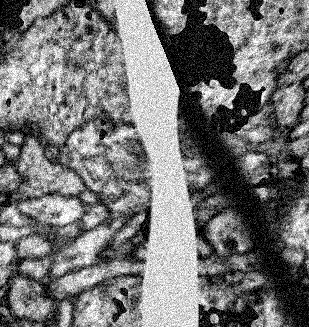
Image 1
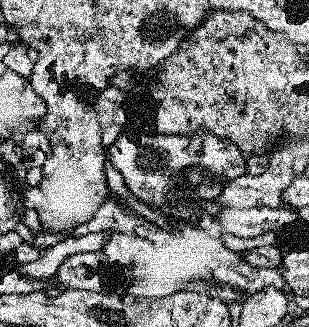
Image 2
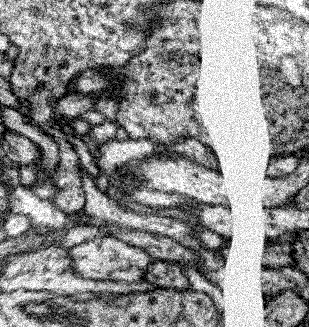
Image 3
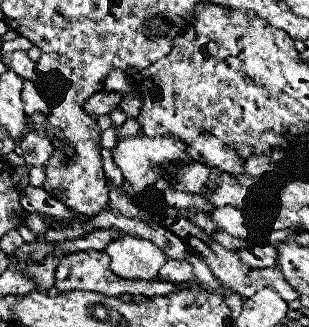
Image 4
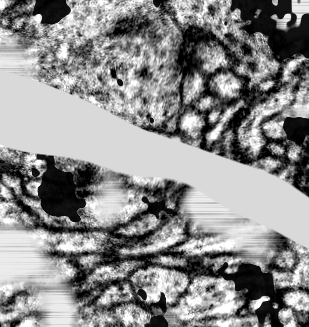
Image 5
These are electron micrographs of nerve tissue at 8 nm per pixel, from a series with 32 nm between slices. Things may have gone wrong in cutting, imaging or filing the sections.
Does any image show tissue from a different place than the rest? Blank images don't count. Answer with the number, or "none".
none

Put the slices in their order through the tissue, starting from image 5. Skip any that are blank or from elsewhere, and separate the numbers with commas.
5, 3, 4, 2, 1

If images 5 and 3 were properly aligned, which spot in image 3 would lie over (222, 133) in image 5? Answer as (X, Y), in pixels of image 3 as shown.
(73, 147)

